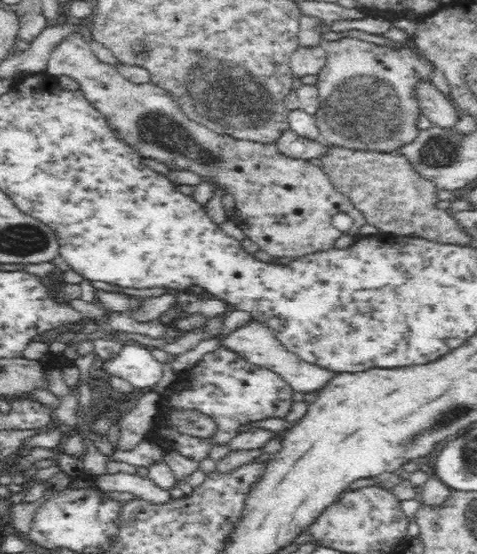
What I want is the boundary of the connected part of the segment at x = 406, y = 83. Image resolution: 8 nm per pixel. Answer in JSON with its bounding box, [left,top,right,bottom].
[316,37,433,152]

